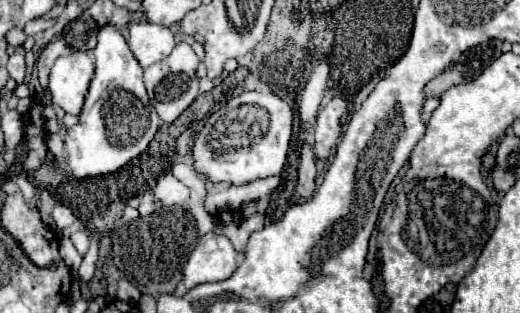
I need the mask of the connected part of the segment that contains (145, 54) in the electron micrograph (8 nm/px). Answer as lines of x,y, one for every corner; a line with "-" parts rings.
143,19
137,25
131,25
127,45
135,55
135,59
139,61
139,65
145,69
165,59
173,51
175,37
167,27
161,27

